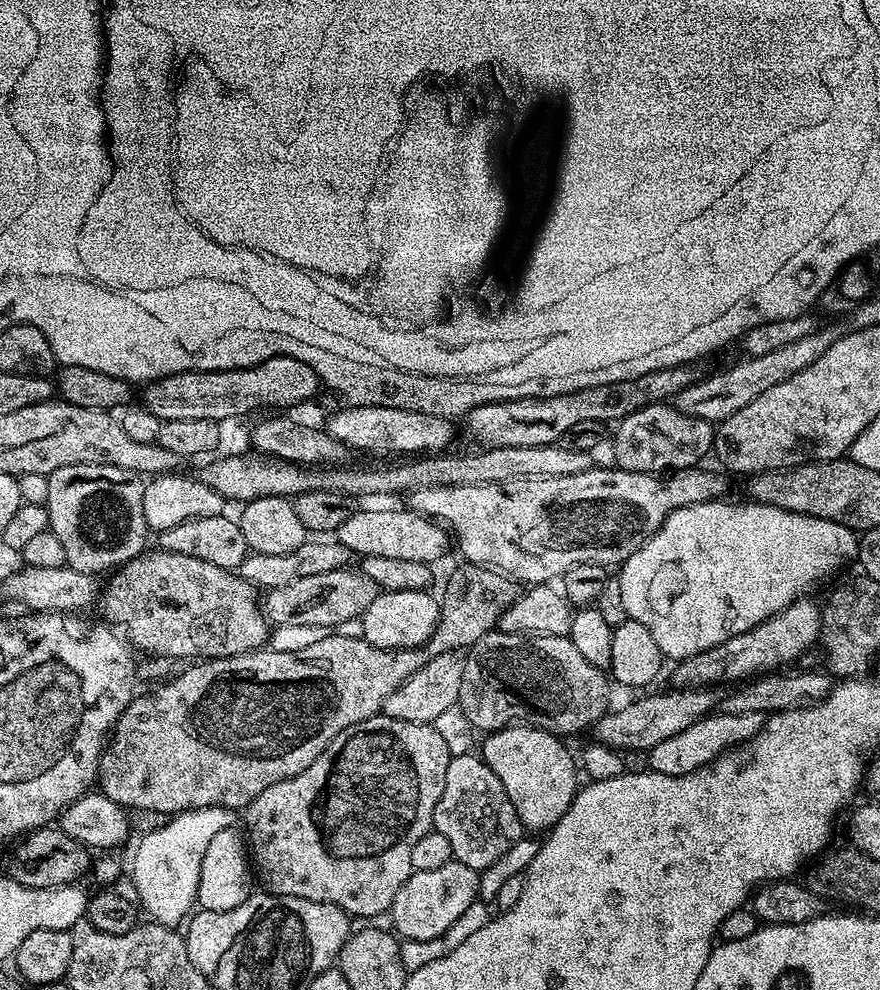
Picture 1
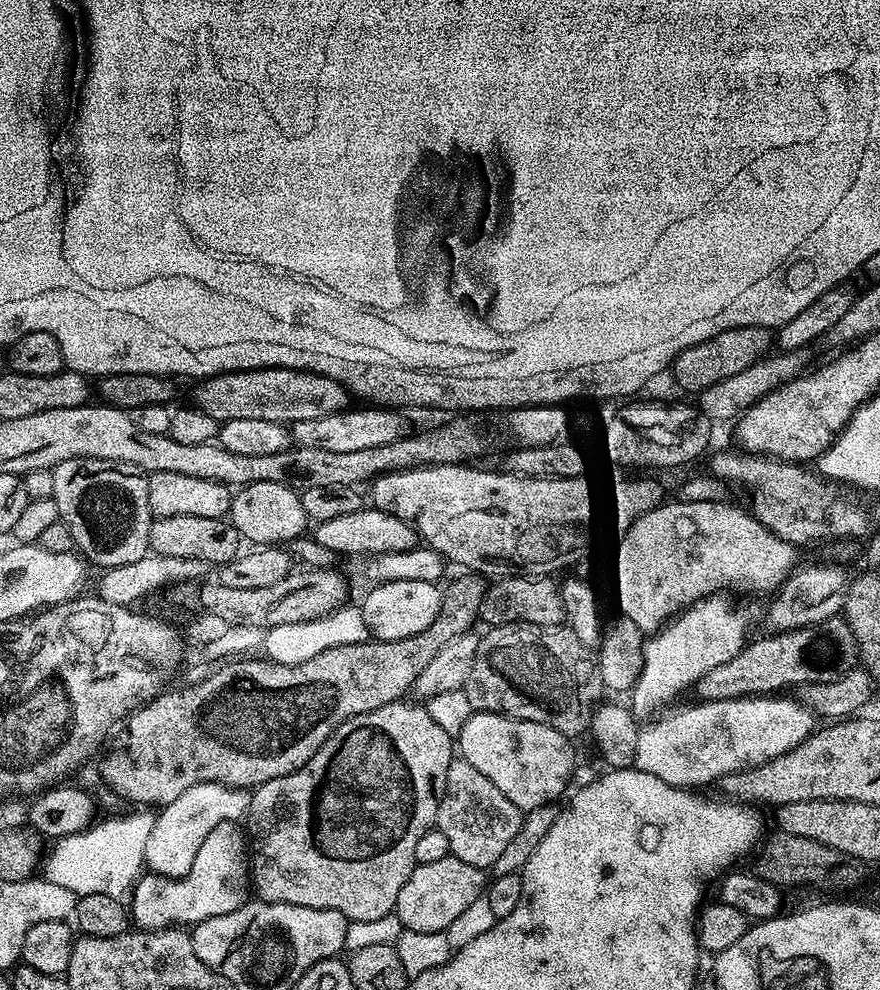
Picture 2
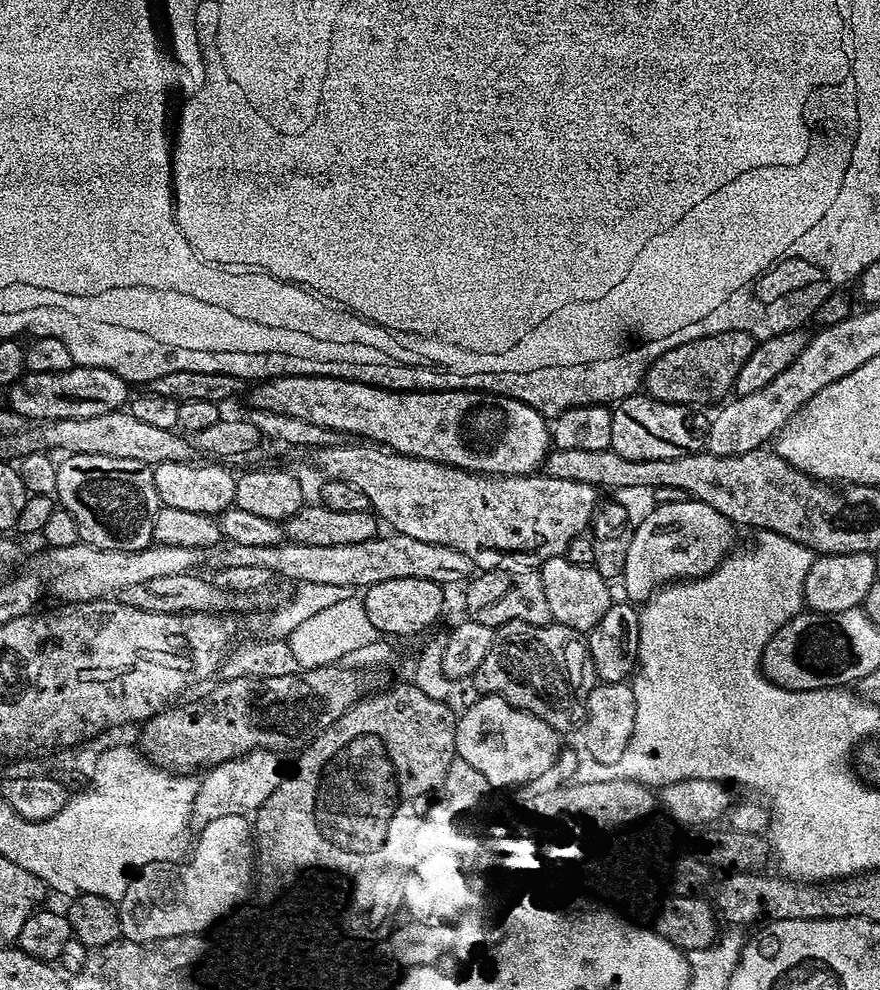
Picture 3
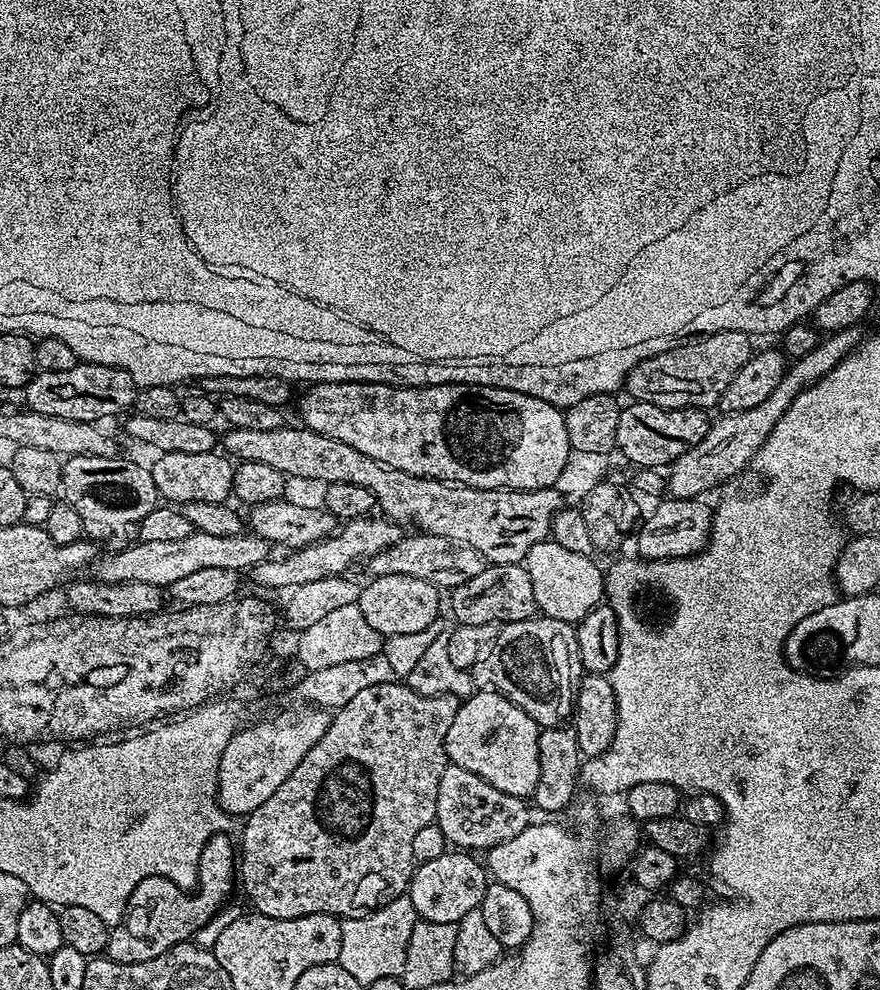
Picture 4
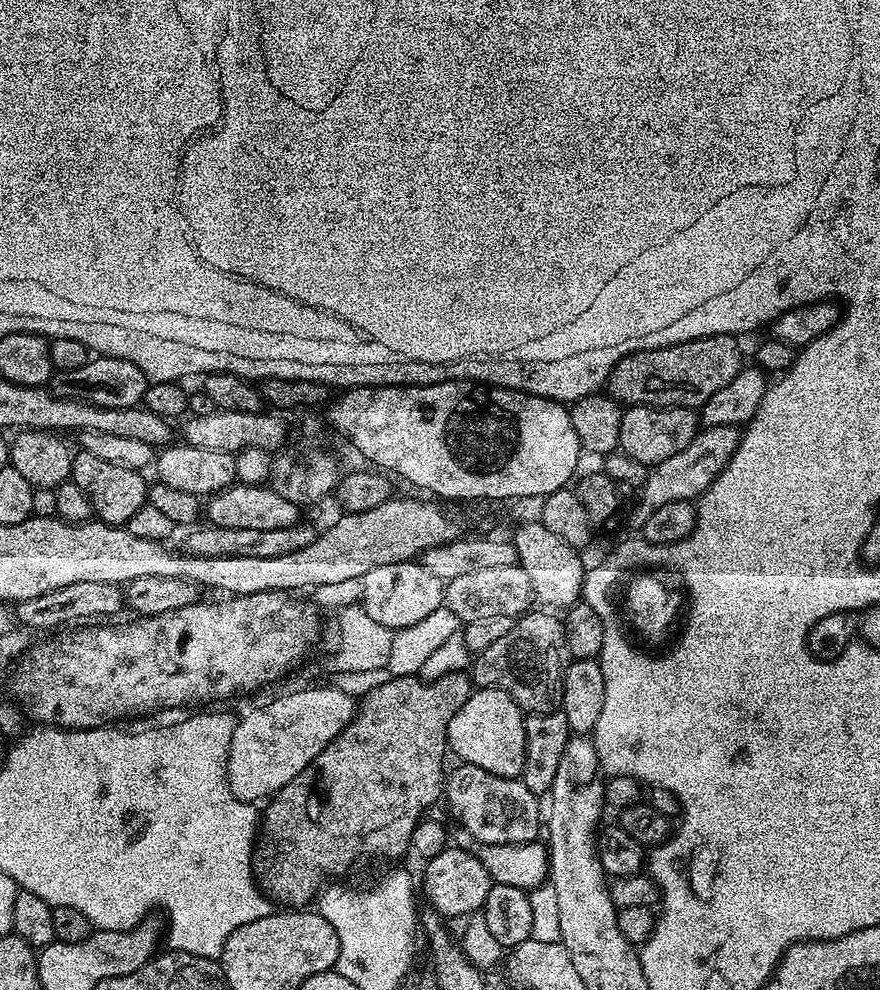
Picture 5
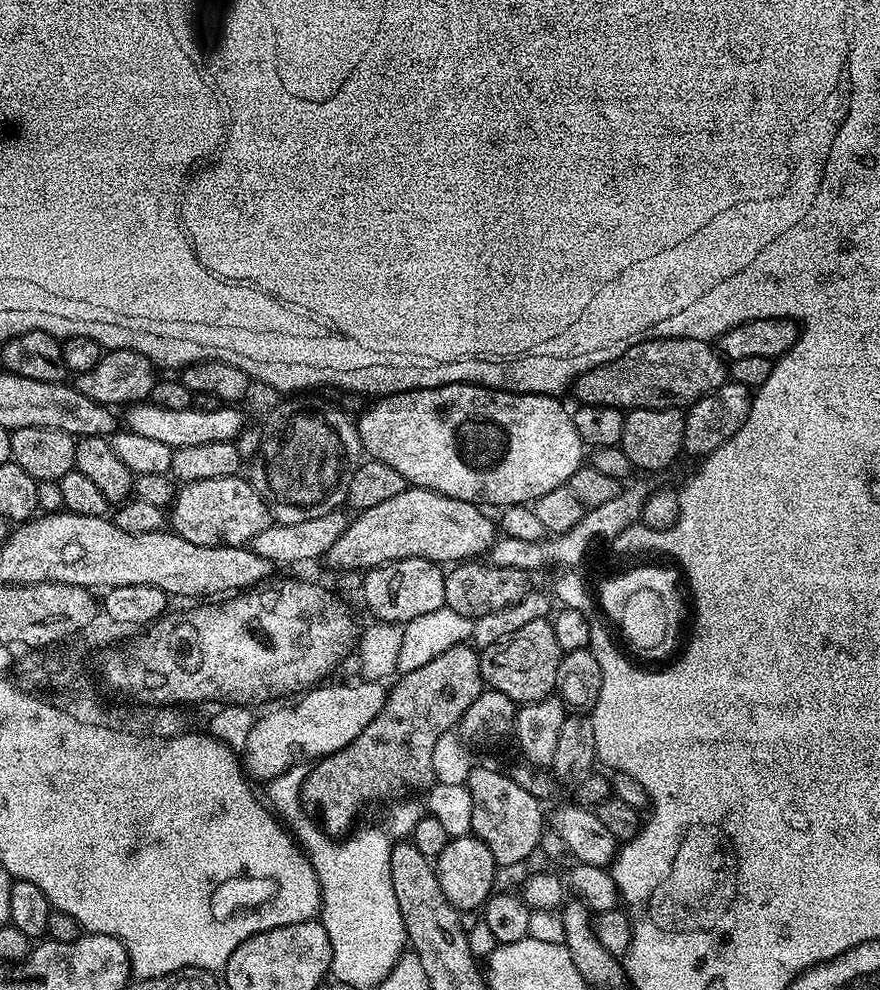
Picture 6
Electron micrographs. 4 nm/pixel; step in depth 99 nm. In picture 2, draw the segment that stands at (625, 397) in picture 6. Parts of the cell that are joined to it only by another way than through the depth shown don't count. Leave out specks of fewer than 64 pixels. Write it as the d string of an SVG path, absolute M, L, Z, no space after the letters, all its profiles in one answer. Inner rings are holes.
M742 326L722 330L714 334L706 342L698 342L686 350L682 350L670 365L670 373L684 388L689 388L693 394L706 391L710 386L722 382L726 378L734 378L734 374L742 374L746 366L763 360L769 355L768 348L774 344L774 332L771 328L762 326Z

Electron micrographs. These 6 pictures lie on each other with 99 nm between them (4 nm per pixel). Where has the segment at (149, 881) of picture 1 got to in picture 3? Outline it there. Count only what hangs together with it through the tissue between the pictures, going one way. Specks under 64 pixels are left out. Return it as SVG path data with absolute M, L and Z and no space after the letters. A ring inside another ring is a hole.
M248 752L239 760L227 760L216 764L203 773L202 779L196 785L196 796L192 800L192 816L207 822L223 816L251 817L274 794L280 785L281 757L274 752Z

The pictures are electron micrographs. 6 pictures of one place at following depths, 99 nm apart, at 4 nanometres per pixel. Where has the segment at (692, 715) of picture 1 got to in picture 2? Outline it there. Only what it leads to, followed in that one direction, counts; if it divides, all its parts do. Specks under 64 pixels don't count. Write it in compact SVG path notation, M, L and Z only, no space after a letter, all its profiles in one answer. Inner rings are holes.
M843 615L826 618L809 628L791 629L789 632L767 634L761 640L753 639L741 652L712 672L707 672L694 686L700 700L733 700L738 696L766 696L780 694L784 688L798 690L803 684L838 682L842 674L850 674L861 663L859 640Z

